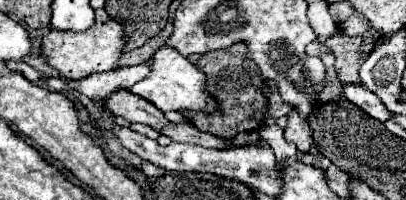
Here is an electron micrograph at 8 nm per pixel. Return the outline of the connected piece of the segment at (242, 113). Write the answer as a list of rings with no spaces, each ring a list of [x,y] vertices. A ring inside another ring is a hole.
[[[234,44],[228,50],[202,54],[196,66],[206,74],[206,92],[210,92],[210,96],[214,96],[214,100],[218,102],[218,112],[182,112],[188,118],[188,122],[196,126],[200,132],[210,132],[228,140],[236,138],[242,132],[260,130],[266,112],[266,98],[258,88],[264,82],[264,78],[258,66],[246,56],[246,46]]]

